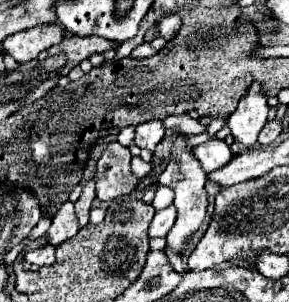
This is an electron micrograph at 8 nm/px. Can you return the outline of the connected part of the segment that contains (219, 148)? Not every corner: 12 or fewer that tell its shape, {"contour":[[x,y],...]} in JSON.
{"contour":[[224,140],[196,146],[194,156],[206,172],[220,170],[234,158]]}

